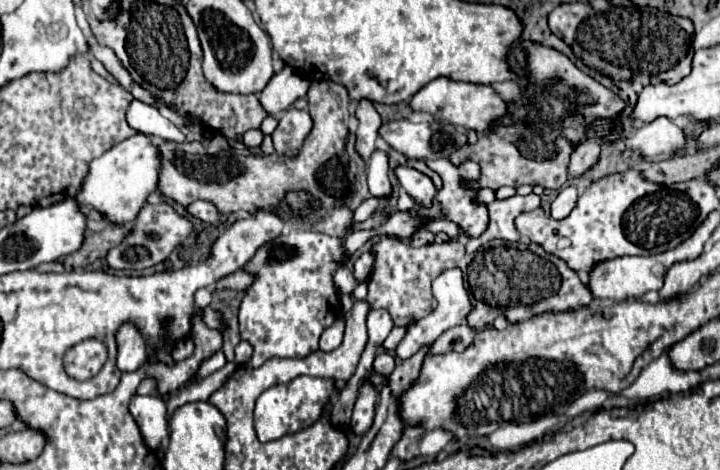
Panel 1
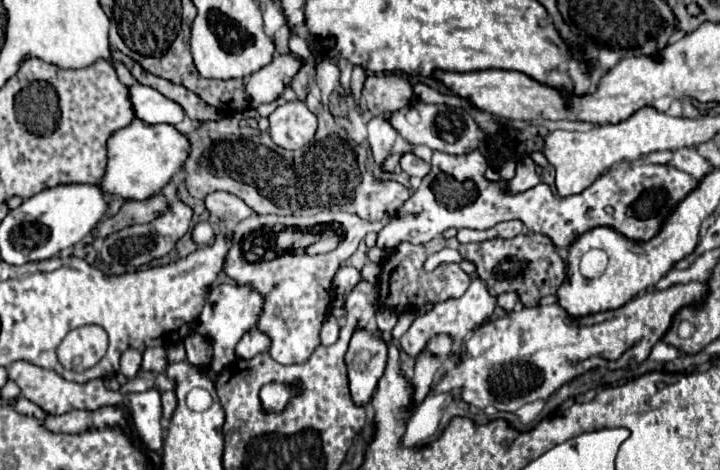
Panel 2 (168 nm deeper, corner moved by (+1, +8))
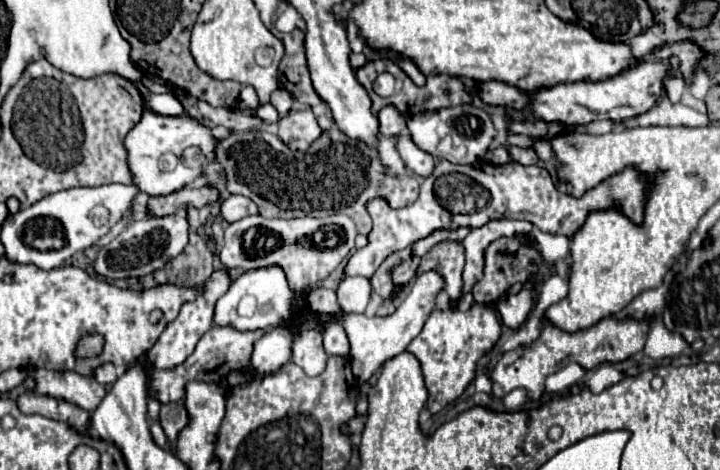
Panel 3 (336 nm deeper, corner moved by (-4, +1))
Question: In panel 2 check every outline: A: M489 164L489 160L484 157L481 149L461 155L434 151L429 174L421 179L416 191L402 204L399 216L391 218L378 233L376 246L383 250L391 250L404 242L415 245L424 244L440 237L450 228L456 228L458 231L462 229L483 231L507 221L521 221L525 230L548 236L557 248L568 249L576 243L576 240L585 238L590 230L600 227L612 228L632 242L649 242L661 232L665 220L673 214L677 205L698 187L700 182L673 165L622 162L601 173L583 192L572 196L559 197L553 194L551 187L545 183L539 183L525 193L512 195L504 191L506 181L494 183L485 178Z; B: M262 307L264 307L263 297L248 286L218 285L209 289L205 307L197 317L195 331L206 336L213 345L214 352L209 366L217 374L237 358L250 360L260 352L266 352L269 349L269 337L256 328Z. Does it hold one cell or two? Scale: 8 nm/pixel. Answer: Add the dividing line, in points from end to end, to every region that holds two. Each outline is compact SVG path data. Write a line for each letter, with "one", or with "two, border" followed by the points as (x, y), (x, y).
A: one
B: two, border (255, 327), (251, 327), (238, 340), (233, 350), (237, 357)

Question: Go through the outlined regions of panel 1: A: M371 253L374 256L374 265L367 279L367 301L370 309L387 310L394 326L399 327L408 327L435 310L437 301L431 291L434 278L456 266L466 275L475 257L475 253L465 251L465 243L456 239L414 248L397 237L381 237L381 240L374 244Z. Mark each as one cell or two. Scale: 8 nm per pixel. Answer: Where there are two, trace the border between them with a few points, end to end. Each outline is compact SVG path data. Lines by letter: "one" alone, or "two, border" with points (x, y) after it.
A: one

